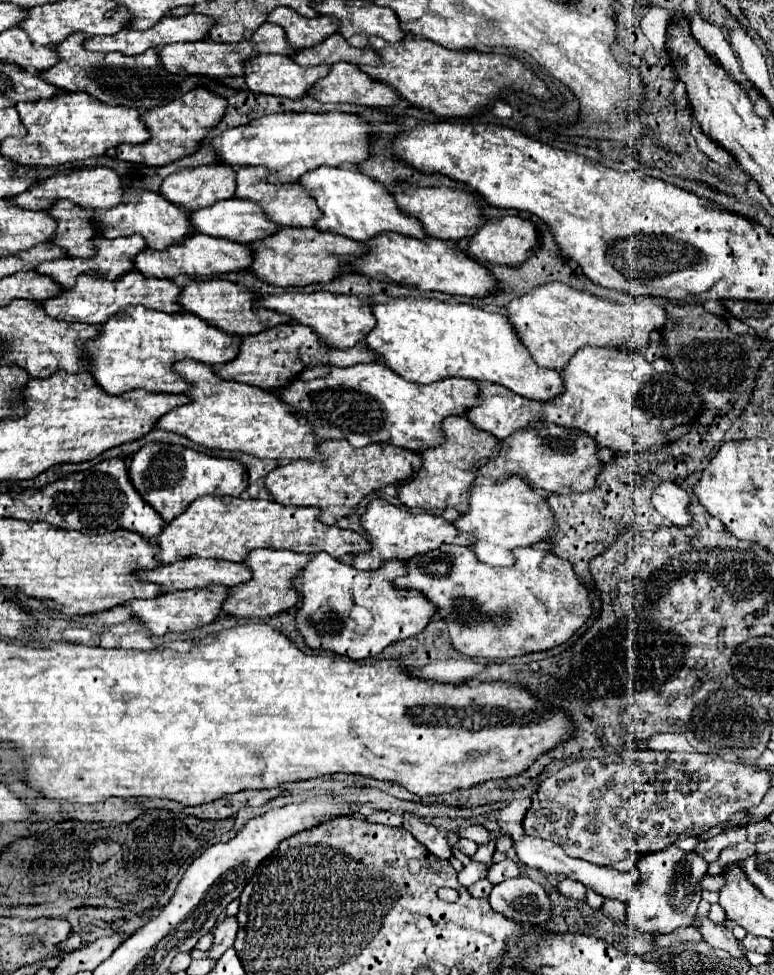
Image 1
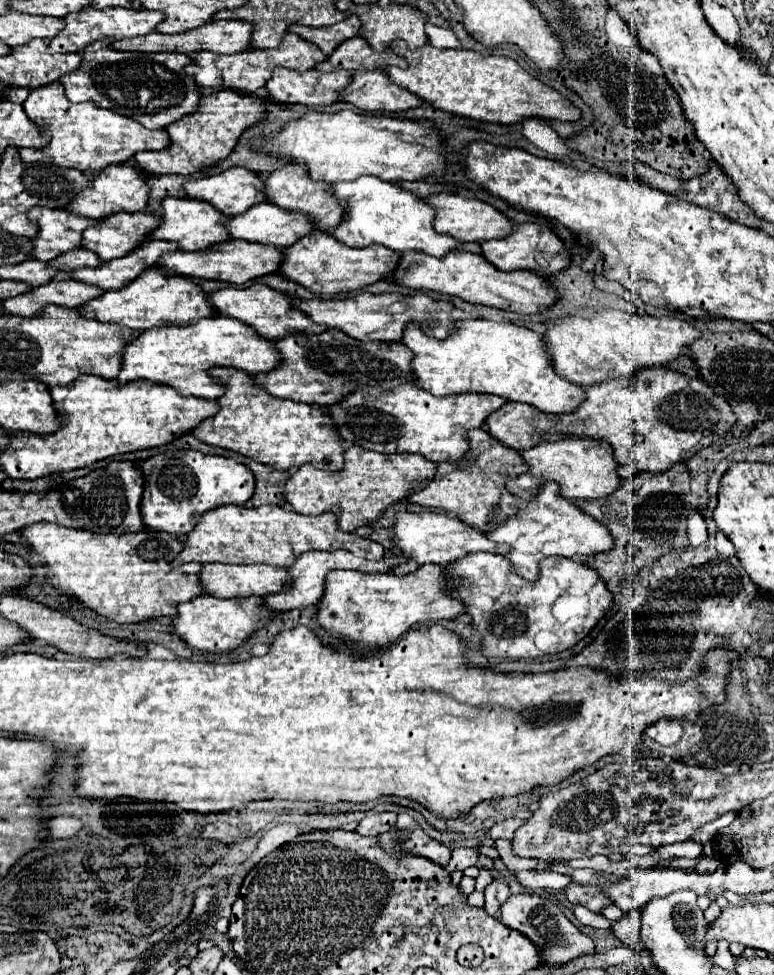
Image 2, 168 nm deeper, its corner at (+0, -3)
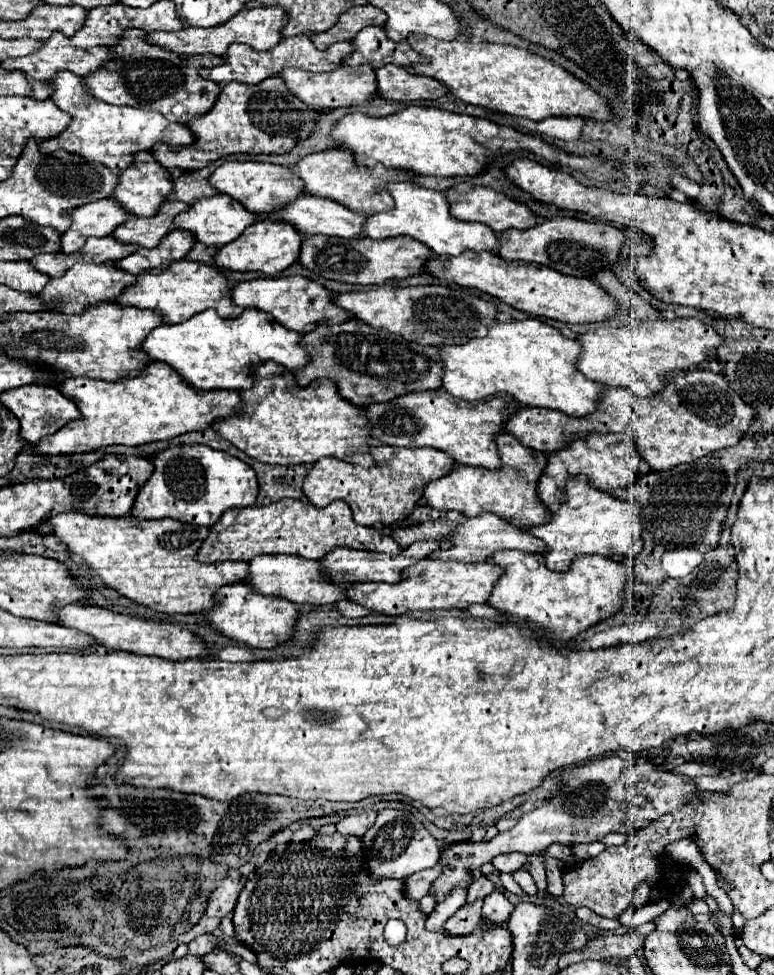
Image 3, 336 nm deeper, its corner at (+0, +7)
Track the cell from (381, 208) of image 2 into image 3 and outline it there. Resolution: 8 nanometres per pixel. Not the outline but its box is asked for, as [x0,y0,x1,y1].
[360,181,498,255]

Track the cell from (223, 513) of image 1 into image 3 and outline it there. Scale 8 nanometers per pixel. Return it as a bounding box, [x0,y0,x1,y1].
[196,499,400,561]

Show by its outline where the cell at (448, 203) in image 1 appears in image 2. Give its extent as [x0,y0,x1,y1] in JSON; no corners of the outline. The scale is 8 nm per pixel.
[426,193,514,241]

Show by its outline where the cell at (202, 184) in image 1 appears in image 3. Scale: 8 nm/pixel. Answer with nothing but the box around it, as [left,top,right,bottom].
[210,161,302,213]

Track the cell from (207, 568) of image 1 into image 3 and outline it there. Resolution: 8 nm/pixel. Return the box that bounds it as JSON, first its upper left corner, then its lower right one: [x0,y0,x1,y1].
[244,555,346,605]

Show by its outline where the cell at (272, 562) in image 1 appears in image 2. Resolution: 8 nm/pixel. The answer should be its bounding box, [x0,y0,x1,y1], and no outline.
[264,551,408,611]

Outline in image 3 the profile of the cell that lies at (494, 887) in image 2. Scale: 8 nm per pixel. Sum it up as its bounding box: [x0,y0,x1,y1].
[482,891,512,923]

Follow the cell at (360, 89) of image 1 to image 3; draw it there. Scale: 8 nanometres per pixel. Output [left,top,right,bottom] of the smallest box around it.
[376,67,448,101]

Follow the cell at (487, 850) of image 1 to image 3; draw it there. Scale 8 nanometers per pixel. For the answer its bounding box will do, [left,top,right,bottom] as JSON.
[466,875,494,901]

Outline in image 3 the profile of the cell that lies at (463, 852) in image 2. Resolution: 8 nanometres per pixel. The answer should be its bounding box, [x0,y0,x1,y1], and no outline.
[406,859,442,899]

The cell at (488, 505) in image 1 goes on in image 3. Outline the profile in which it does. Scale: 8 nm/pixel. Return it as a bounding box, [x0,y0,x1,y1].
[524,477,642,571]

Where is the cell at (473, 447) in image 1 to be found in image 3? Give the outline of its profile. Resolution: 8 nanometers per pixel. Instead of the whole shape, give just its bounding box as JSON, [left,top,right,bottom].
[424,431,548,527]

